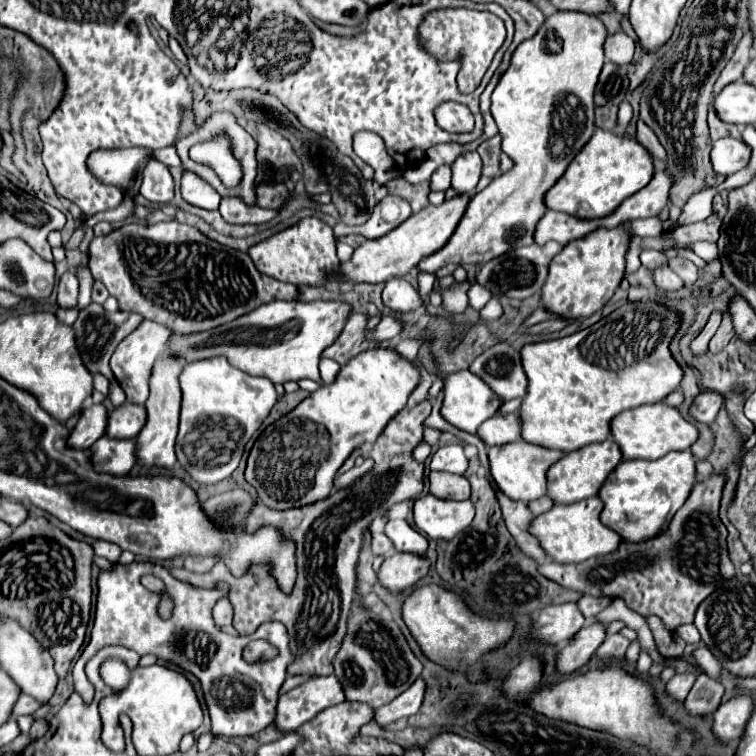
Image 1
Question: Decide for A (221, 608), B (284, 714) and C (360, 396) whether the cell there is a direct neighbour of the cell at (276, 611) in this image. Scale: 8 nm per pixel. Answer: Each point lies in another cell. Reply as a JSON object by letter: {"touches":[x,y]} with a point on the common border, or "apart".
{"A":{"touches":[232,611]},"B":{"touches":[319,675]},"C":{"touches":[294,506]}}

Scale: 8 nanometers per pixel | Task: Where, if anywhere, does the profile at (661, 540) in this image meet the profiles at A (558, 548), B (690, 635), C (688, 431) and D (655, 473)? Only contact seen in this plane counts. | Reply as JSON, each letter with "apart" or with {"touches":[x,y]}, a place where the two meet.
{"A":{"touches":[587,558]},"B":{"touches":[683,624]},"C":"apart","D":{"touches":[642,540]}}

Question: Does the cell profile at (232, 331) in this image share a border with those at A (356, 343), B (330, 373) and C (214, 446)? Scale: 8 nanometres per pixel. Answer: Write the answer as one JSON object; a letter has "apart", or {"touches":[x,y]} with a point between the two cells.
{"A":{"touches":[338,336]},"B":{"touches":[318,369]},"C":{"touches":[233,366]}}

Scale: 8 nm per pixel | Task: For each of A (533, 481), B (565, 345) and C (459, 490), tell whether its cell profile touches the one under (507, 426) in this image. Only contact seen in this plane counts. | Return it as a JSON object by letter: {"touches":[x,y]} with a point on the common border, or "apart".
{"A":{"touches":[505,443]},"B":{"touches":[521,424]},"C":"apart"}

